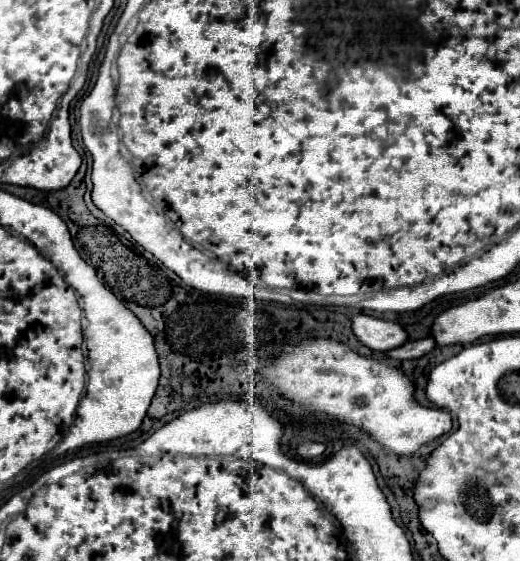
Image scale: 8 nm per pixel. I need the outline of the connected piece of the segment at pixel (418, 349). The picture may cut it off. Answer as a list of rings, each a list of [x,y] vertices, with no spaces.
[[[427,336],[427,338],[421,338],[421,340],[407,342],[407,344],[403,344],[399,348],[393,348],[393,350],[389,350],[385,354],[387,354],[387,358],[403,362],[403,360],[417,360],[417,358],[429,354],[433,348],[435,348],[435,342]]]

